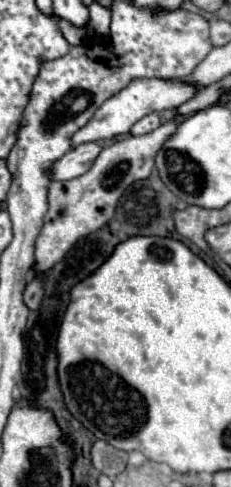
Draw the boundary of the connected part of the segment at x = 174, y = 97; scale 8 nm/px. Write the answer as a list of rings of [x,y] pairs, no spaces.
[[[141,78],[141,80],[133,80],[127,88],[123,88],[119,94],[115,94],[113,98],[109,98],[101,108],[97,108],[97,112],[93,114],[93,118],[89,120],[89,124],[85,124],[81,130],[77,130],[71,138],[71,146],[77,148],[79,144],[85,142],[93,142],[93,140],[111,140],[123,134],[129,134],[131,126],[141,120],[143,116],[151,114],[151,112],[163,112],[169,108],[177,108],[183,102],[191,100],[195,96],[195,88],[183,84],[181,80],[159,80],[159,78]]]

